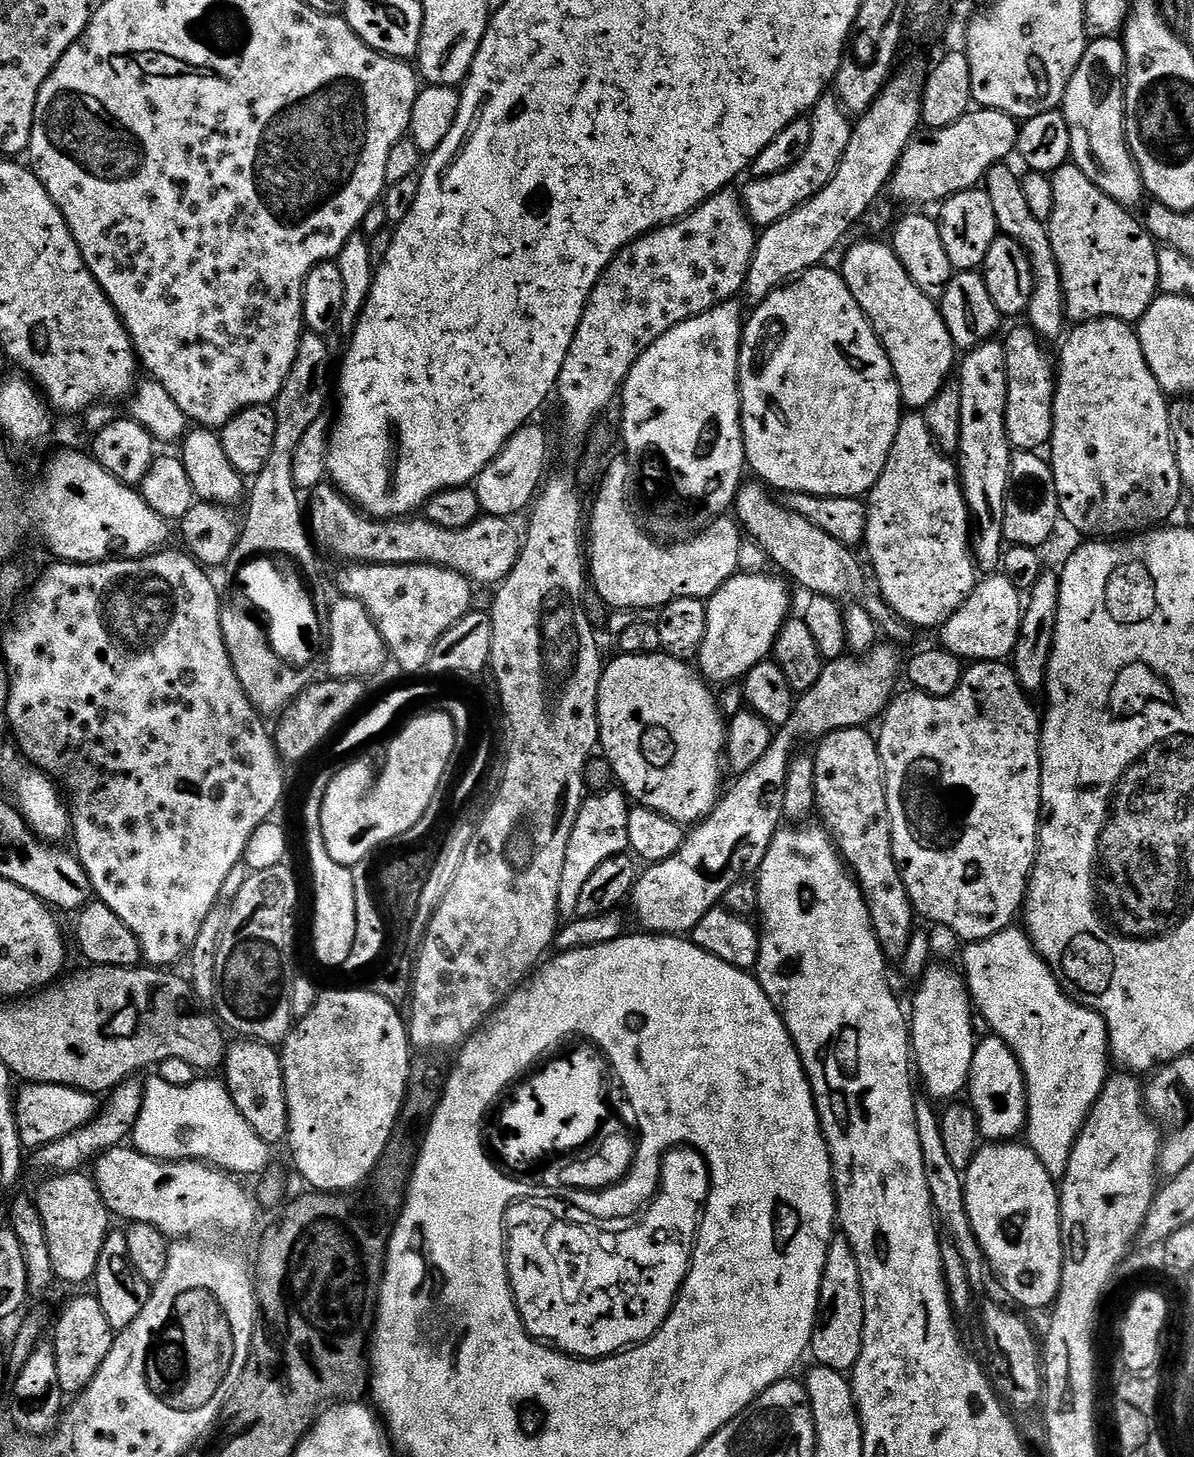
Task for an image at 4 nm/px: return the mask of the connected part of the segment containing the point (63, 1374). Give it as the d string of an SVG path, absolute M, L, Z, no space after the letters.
M80 1296L74 1299L60 1316L56 1326L54 1345L58 1364L58 1378L63 1393L74 1396L84 1391L101 1368L106 1354L112 1348L115 1333L101 1307L86 1309L86 1300Z

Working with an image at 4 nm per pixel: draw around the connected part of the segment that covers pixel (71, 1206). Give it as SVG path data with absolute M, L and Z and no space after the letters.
M82 1172L51 1175L38 1190L35 1205L41 1214L55 1277L70 1284L88 1283L95 1277L111 1231L112 1215L95 1181Z

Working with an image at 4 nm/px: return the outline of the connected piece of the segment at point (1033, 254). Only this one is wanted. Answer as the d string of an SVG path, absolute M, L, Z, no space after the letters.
M1004 162L993 165L984 177L982 184L994 206L997 229L1003 235L1014 238L1014 242L1023 246L1032 267L1032 293L1026 311L1026 318L1029 320L1027 320L1027 323L1037 337L1043 338L1045 341L1047 341L1046 339L1052 340L1056 335L1059 337L1065 331L1064 324L1066 325L1064 292L1061 290L1060 271L1054 258L1054 248L1050 242L1047 223L1034 218L1034 213L1030 211L1030 206L1027 205L1026 198L1022 194L1021 177L1019 175L1015 176L1007 168L1008 166Z

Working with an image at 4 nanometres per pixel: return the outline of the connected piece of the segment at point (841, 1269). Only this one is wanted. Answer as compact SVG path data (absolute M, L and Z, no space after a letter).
M843 1234L833 1235L823 1270L822 1284L818 1288L818 1319L810 1337L810 1356L821 1368L848 1374L858 1362L858 1354L862 1350L864 1295L856 1255Z

